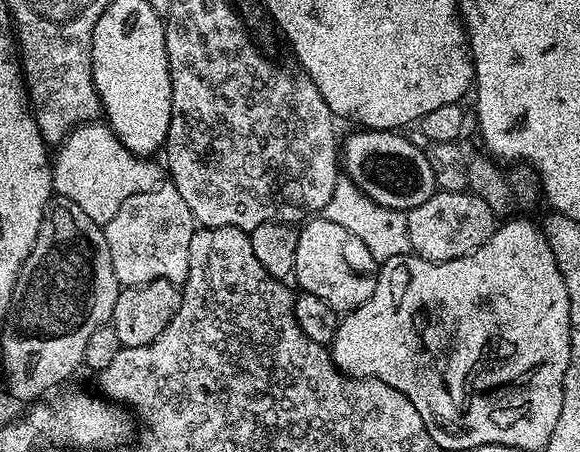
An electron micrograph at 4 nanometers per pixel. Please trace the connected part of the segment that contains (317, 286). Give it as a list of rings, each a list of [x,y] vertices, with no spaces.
[[[313,217],[300,224],[295,245],[295,263],[292,278],[297,279],[300,290],[307,295],[314,295],[338,313],[348,313],[362,307],[375,293],[379,260],[371,257],[367,245],[355,237],[343,225],[327,221],[323,217]]]

